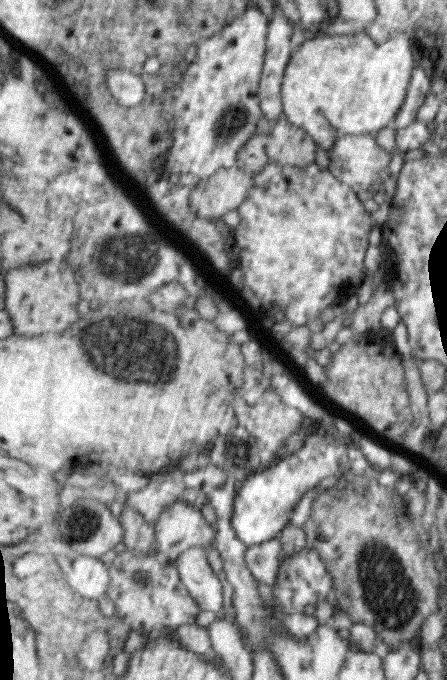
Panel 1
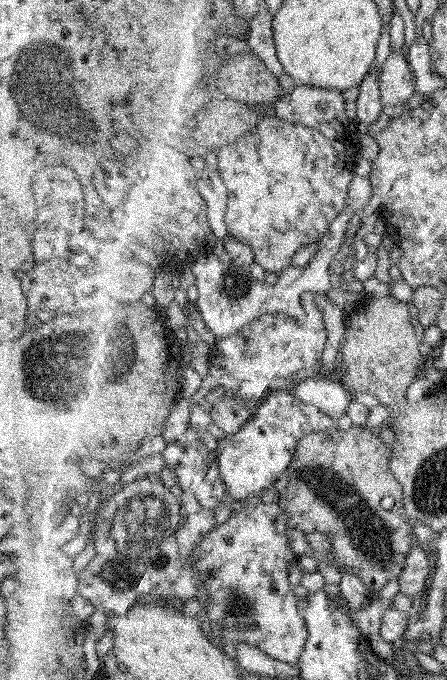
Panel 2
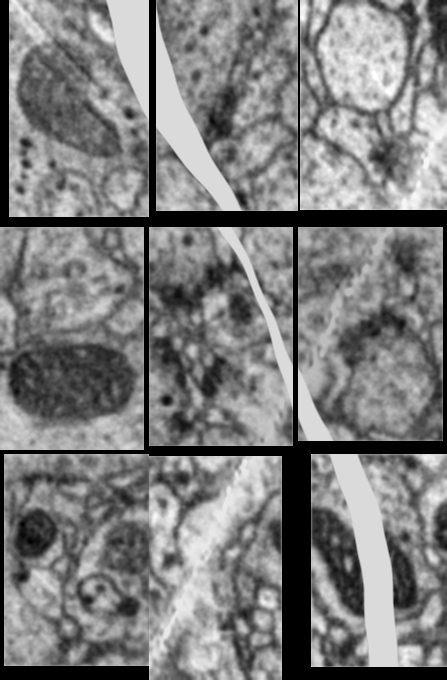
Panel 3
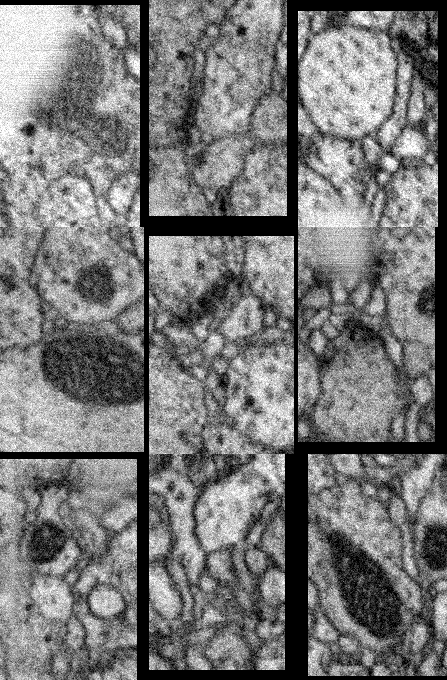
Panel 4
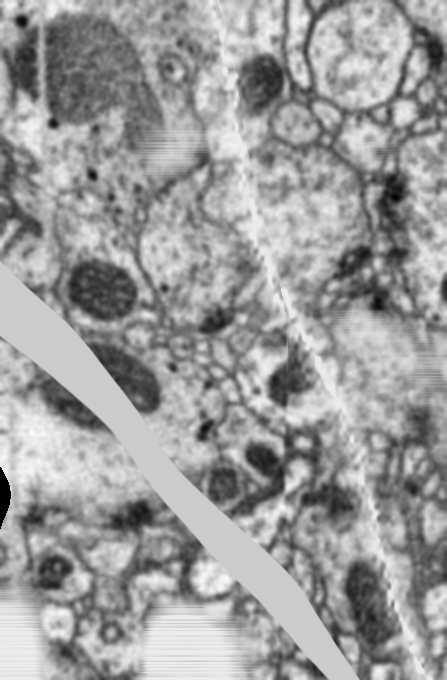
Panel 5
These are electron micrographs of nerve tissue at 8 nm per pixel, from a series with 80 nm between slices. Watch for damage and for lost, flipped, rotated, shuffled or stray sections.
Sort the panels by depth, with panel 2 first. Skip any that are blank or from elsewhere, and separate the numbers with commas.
2, 3, 4, 1, 5

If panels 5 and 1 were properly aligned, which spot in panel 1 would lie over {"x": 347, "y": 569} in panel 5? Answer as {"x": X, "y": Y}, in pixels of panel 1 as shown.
{"x": 362, "y": 562}

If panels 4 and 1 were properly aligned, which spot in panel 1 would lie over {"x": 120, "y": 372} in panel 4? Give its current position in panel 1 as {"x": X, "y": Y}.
{"x": 154, "y": 351}

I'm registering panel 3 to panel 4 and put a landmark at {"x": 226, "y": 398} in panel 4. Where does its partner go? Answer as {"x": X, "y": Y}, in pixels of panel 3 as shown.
{"x": 218, "y": 388}

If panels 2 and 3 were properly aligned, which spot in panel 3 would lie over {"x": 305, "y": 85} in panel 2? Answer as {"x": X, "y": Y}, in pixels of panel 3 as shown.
{"x": 340, "y": 103}

